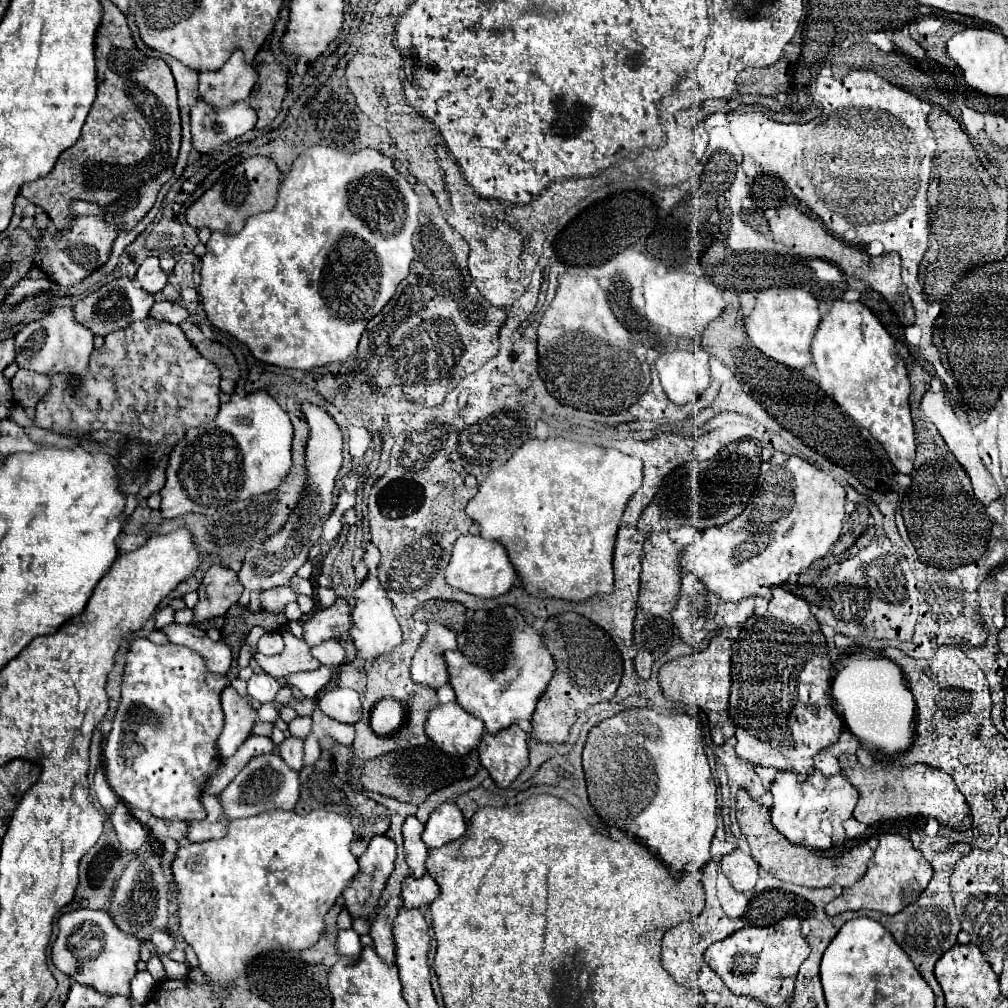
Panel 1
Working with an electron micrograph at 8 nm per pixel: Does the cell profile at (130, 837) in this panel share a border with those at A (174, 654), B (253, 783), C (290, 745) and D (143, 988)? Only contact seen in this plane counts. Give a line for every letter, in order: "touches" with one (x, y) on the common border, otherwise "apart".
A: touches (124, 803)
B: apart
C: apart
D: apart

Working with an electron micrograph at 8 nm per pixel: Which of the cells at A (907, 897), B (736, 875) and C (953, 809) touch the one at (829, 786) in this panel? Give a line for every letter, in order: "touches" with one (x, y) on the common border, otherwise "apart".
A: apart
B: apart
C: touches (855, 790)

